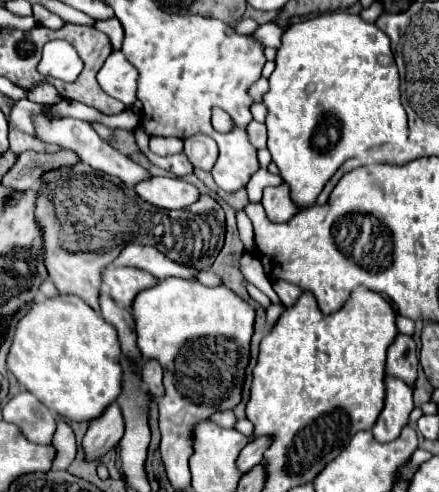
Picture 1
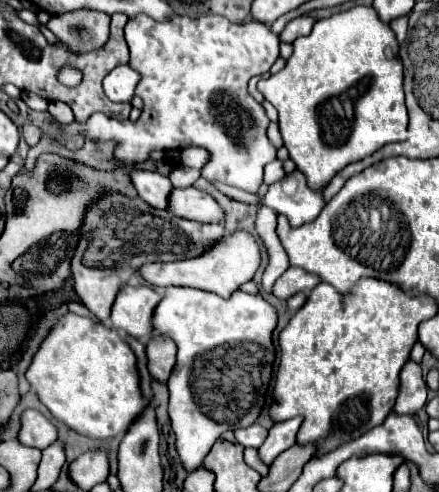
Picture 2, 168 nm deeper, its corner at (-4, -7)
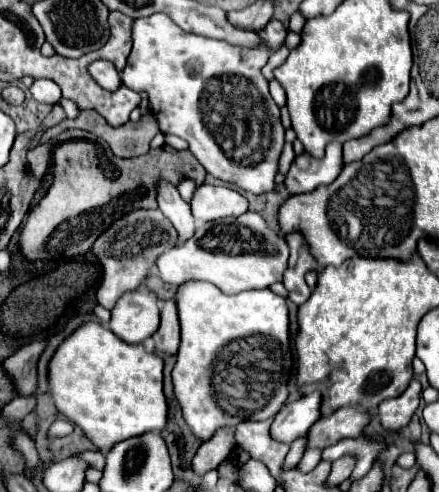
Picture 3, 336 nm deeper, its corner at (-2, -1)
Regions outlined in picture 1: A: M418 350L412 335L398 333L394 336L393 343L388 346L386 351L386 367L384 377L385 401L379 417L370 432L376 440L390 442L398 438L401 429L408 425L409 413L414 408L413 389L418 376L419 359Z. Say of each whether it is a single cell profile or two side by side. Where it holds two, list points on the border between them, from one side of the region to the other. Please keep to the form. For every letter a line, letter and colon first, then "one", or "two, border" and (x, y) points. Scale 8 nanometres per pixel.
A: two, border (386, 375), (402, 379), (412, 389)

